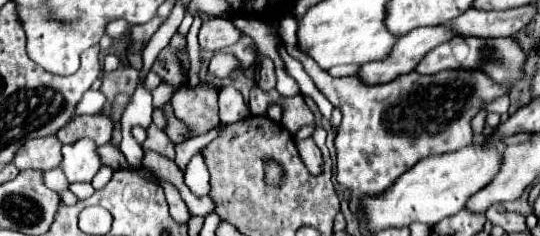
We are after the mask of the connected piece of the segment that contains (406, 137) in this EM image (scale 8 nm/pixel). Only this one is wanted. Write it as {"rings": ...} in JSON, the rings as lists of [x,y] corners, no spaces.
{"rings":[[[281,16],[277,30],[289,56],[303,64],[303,70],[311,76],[315,86],[325,98],[341,110],[341,124],[335,136],[337,148],[337,182],[351,192],[349,208],[355,220],[361,220],[359,204],[367,196],[379,196],[395,184],[395,180],[407,172],[415,162],[431,154],[455,152],[473,142],[471,118],[493,98],[507,94],[503,88],[495,88],[491,80],[479,76],[479,72],[439,72],[435,76],[423,76],[409,72],[397,76],[387,84],[363,84],[359,76],[333,78],[315,64],[297,44],[297,20],[293,16]]]}

